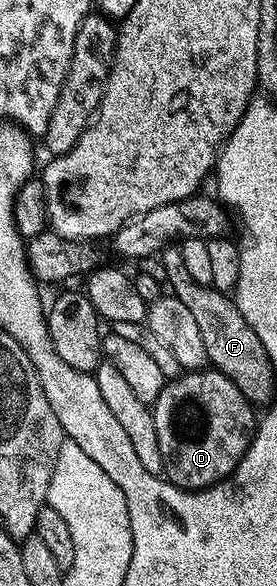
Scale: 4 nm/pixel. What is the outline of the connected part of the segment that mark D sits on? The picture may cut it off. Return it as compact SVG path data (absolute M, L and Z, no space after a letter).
M190 371L165 382L151 413L154 429L158 429L158 449L162 449L163 474L168 482L188 491L201 491L228 478L256 434L258 415L252 411L255 411L253 404L221 371Z

